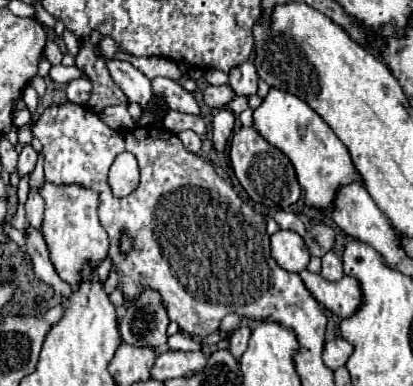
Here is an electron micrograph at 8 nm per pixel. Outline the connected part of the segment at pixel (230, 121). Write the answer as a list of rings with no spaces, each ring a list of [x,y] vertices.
[[[223,108],[215,114],[213,118],[213,150],[215,152],[223,152],[225,146],[227,146],[227,138],[233,130],[233,124],[235,124],[235,116],[231,110]]]

